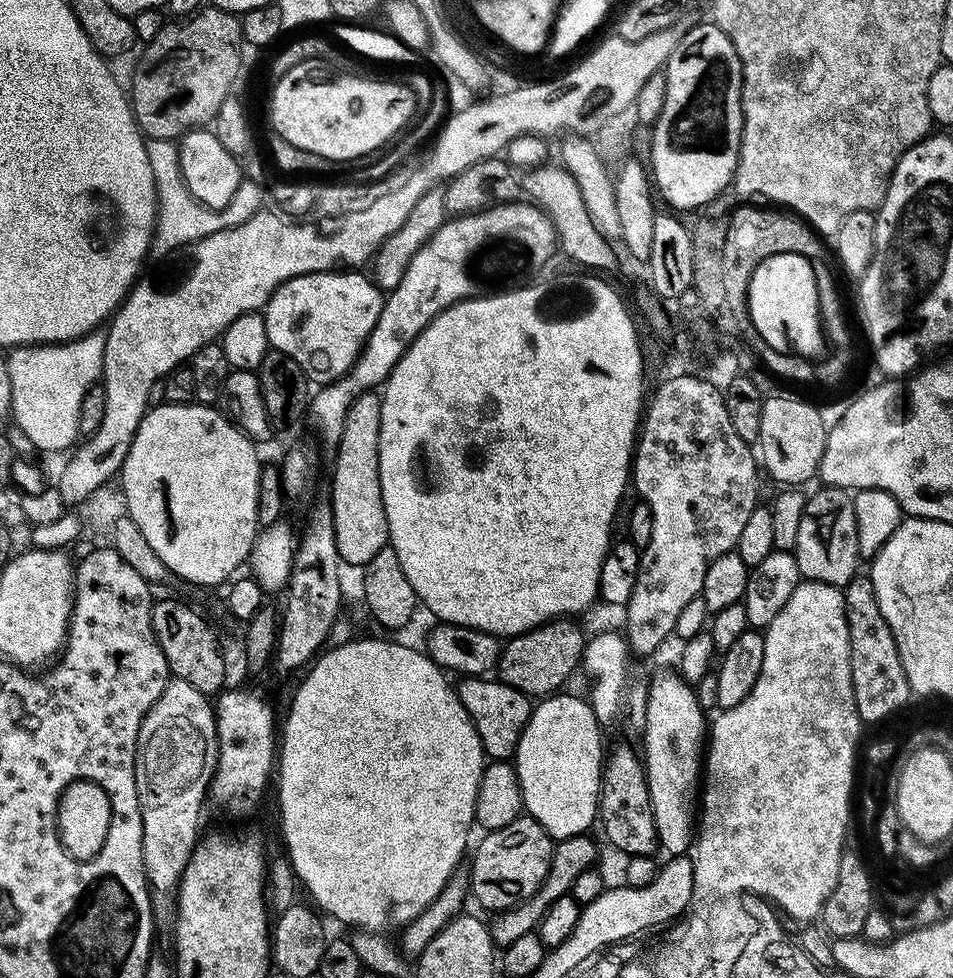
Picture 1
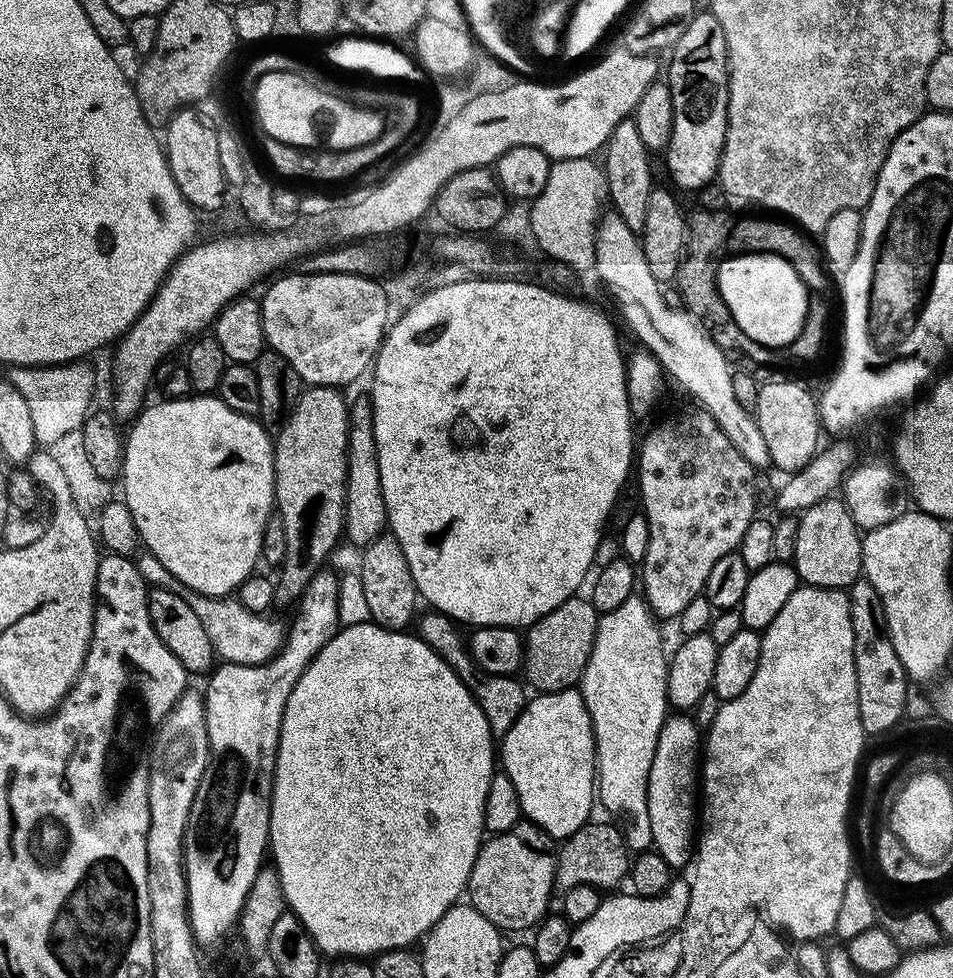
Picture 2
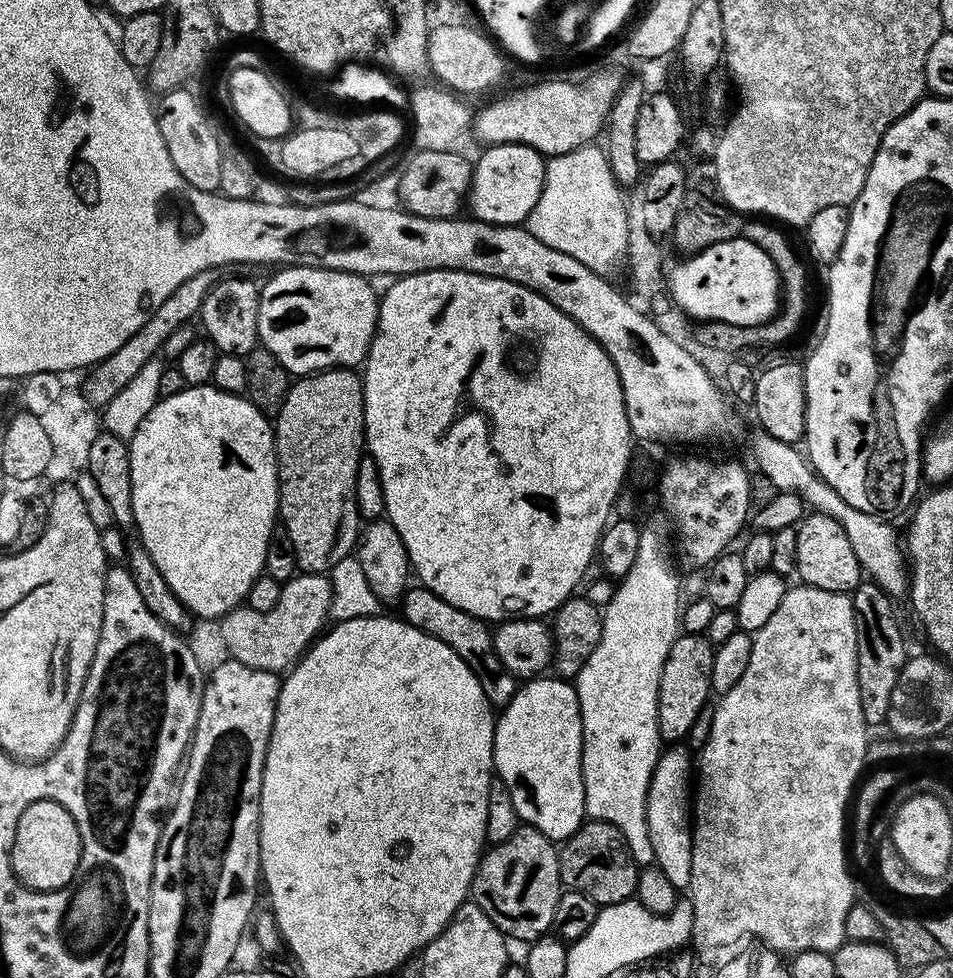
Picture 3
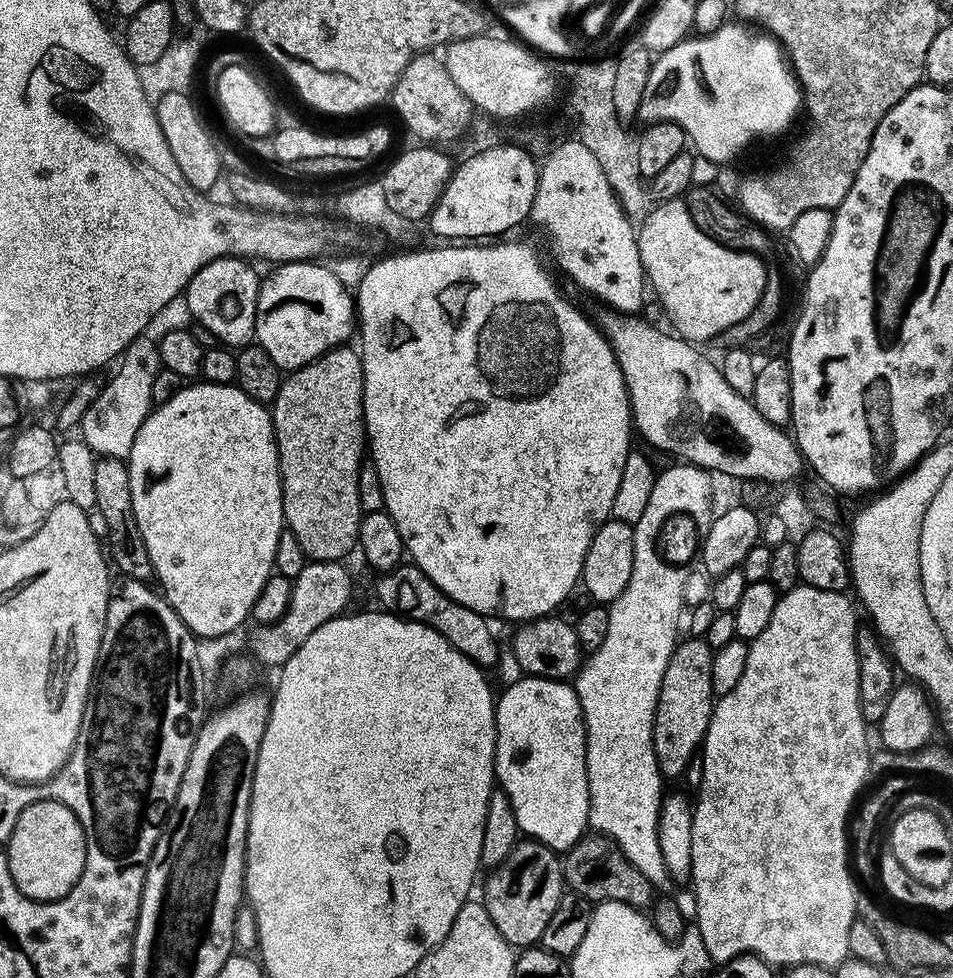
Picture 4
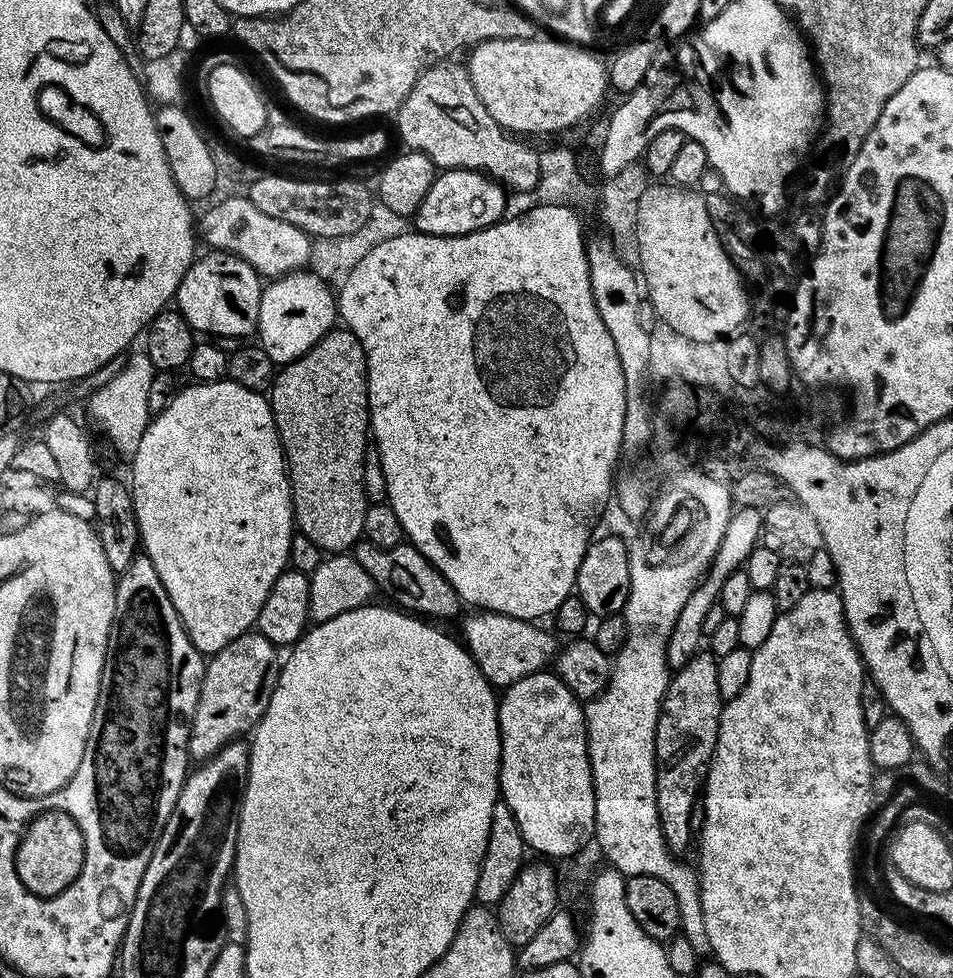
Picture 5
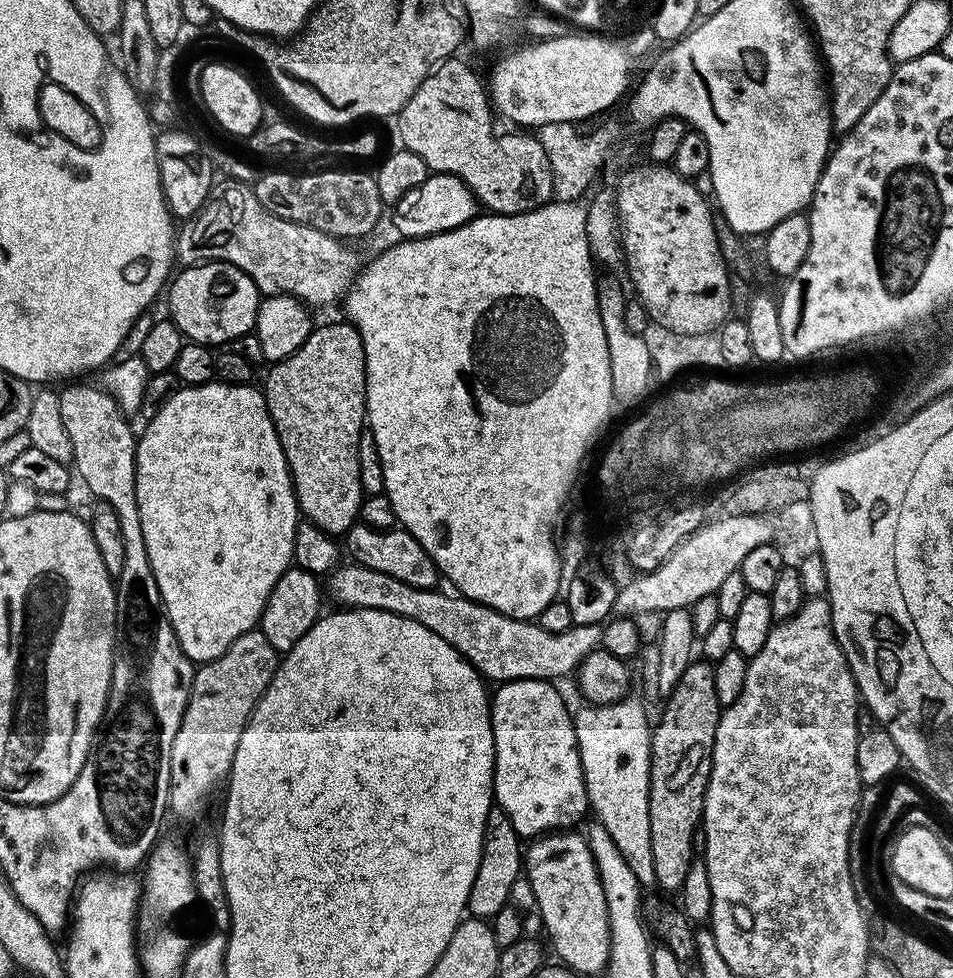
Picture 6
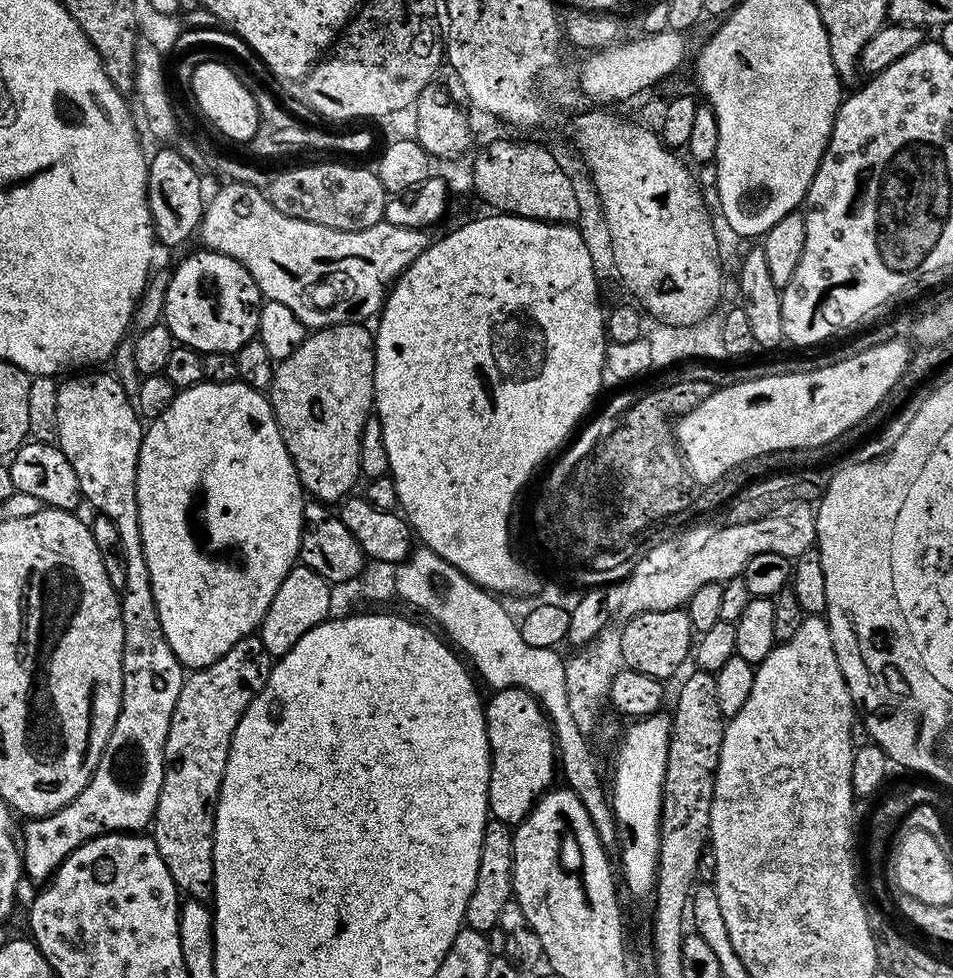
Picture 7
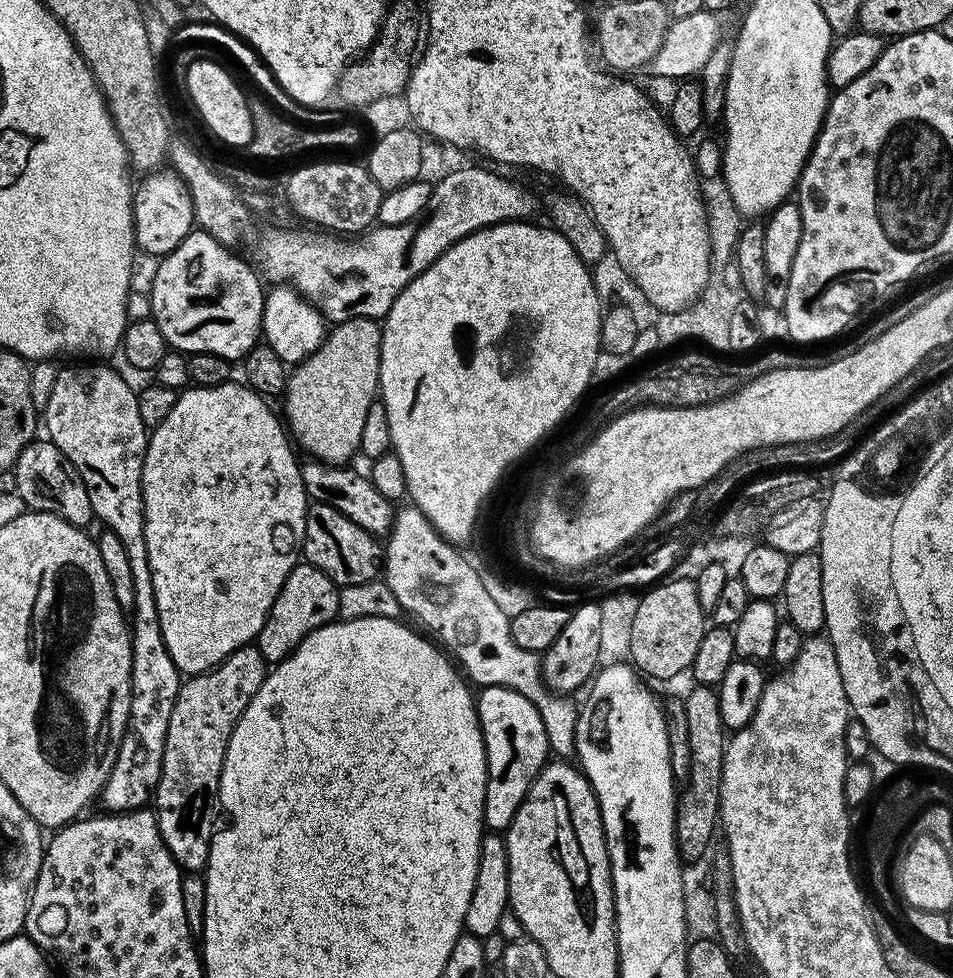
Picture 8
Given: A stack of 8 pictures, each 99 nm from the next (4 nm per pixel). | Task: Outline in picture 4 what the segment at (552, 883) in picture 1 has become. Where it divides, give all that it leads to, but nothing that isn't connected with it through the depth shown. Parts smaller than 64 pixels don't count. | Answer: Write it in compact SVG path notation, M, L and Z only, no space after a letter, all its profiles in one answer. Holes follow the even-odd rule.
M586 834L563 857L564 879L567 887L582 898L593 902L622 902L632 908L651 909L654 903L654 889L650 878L630 863L630 858L608 836Z

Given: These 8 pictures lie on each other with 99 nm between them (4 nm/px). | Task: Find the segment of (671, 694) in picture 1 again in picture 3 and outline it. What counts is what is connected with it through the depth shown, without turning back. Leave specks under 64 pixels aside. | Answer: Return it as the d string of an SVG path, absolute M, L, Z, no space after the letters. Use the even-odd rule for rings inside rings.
M680 746L663 753L652 771L648 787L646 816L650 846L656 855L654 864L668 877L678 890L684 890L692 883L692 830L690 813L694 808L694 760L680 749ZM692 768L692 772L691 772Z

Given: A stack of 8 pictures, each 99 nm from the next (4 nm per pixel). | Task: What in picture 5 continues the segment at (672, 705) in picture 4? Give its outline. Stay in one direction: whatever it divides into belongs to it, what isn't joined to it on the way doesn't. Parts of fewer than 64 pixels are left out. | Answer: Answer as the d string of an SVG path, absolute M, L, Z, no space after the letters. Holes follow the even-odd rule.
M700 650L692 656L680 669L671 673L668 689L660 703L660 713L656 723L656 805L662 838L666 846L674 854L684 854L688 843L694 840L694 824L692 828L692 811L697 811L698 801L702 796L704 781L708 775L708 765L718 742L718 726L720 712L724 709L725 700L718 690L717 657L707 650Z

